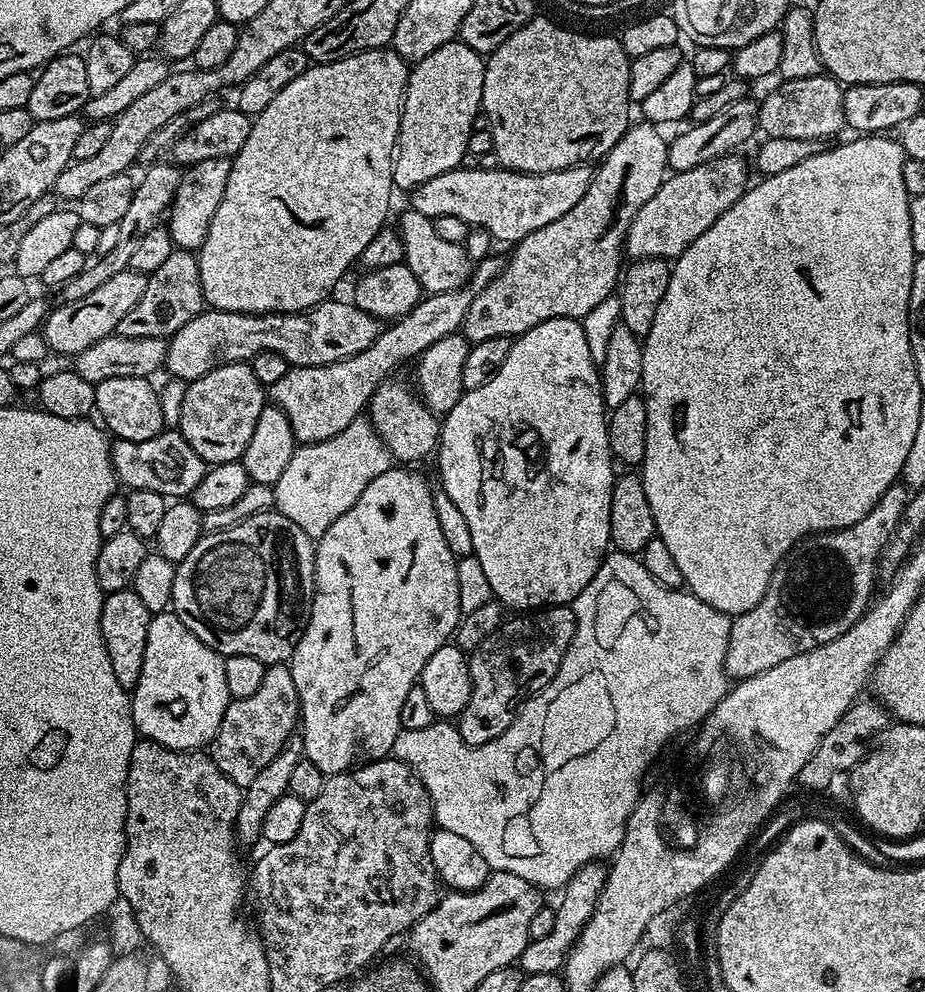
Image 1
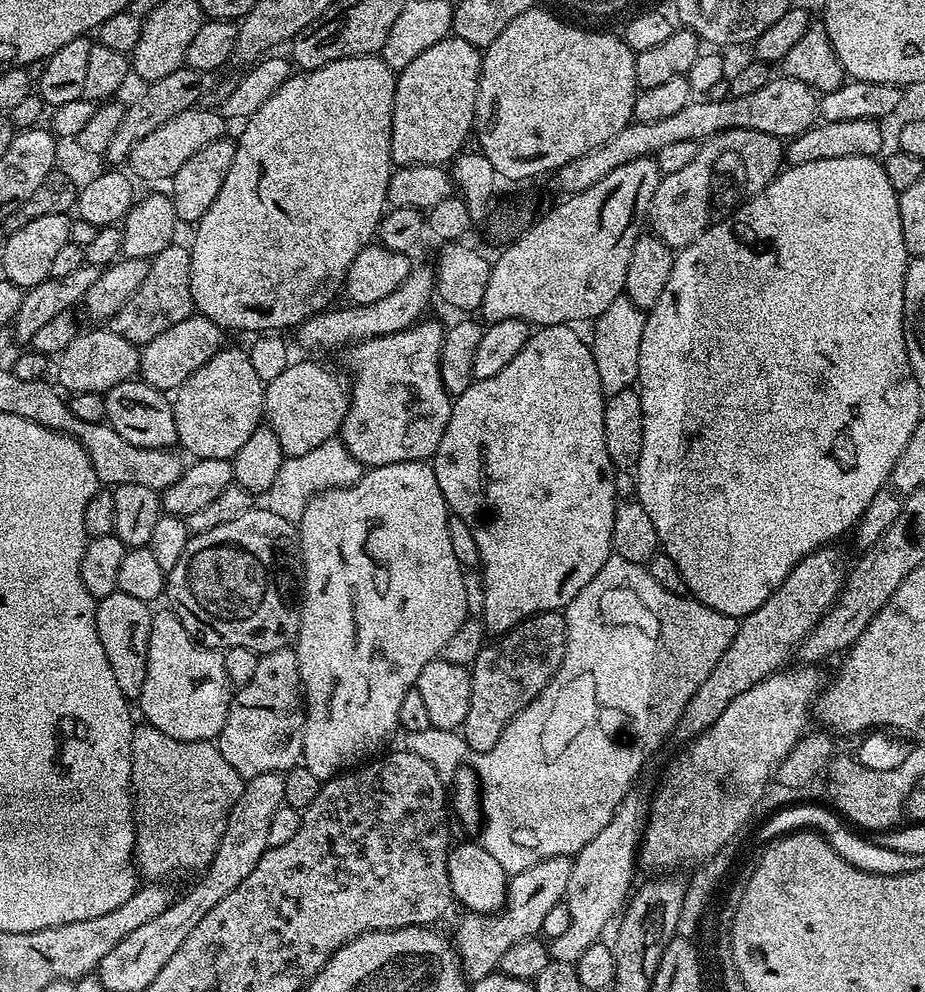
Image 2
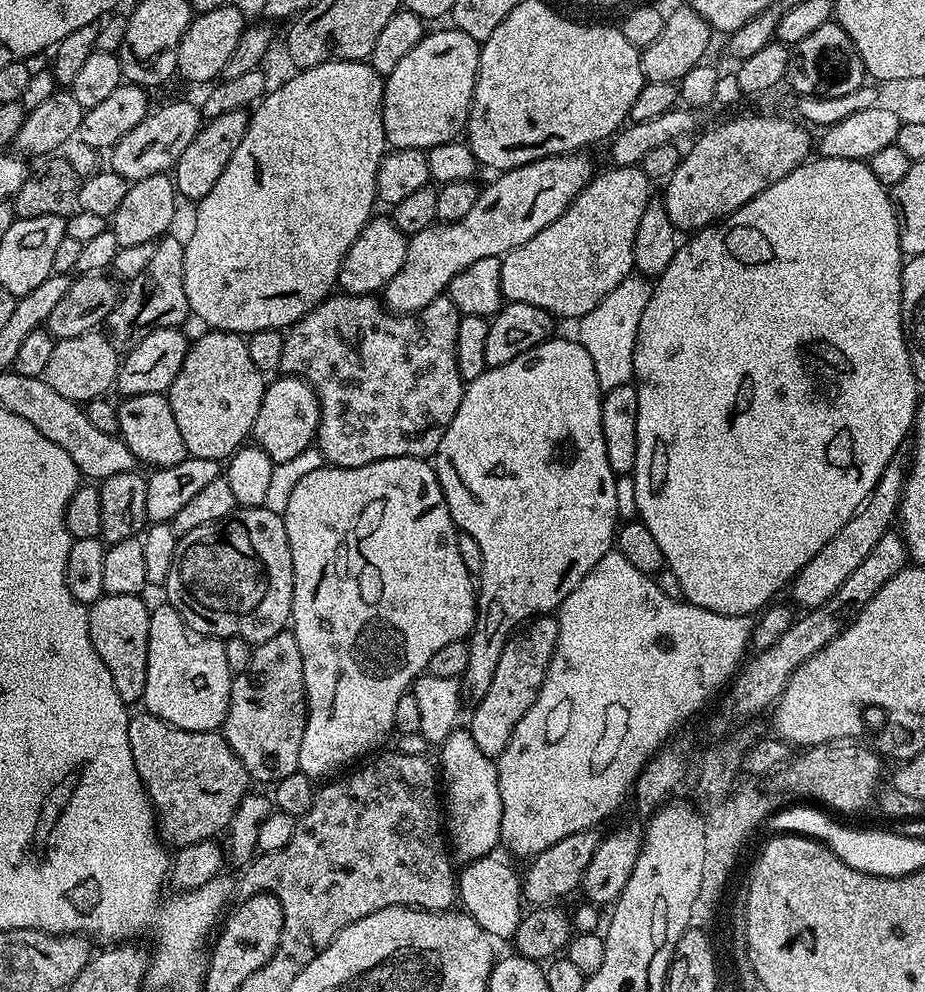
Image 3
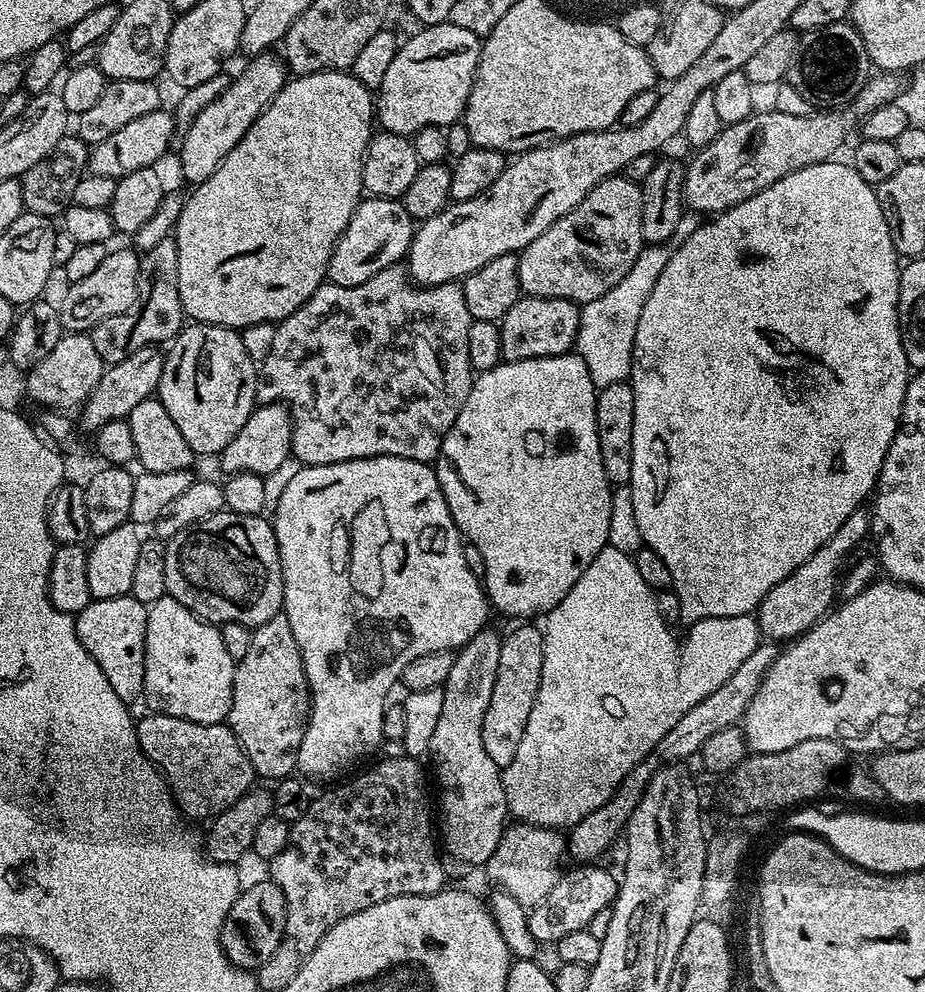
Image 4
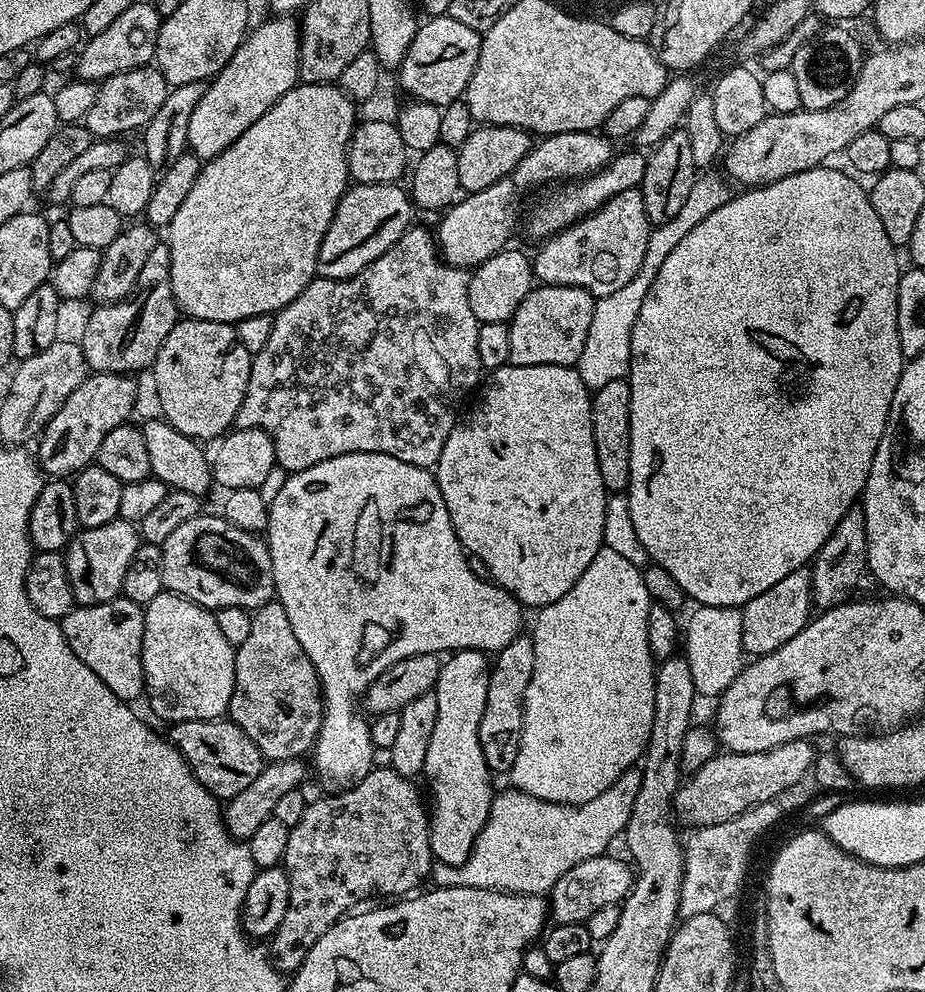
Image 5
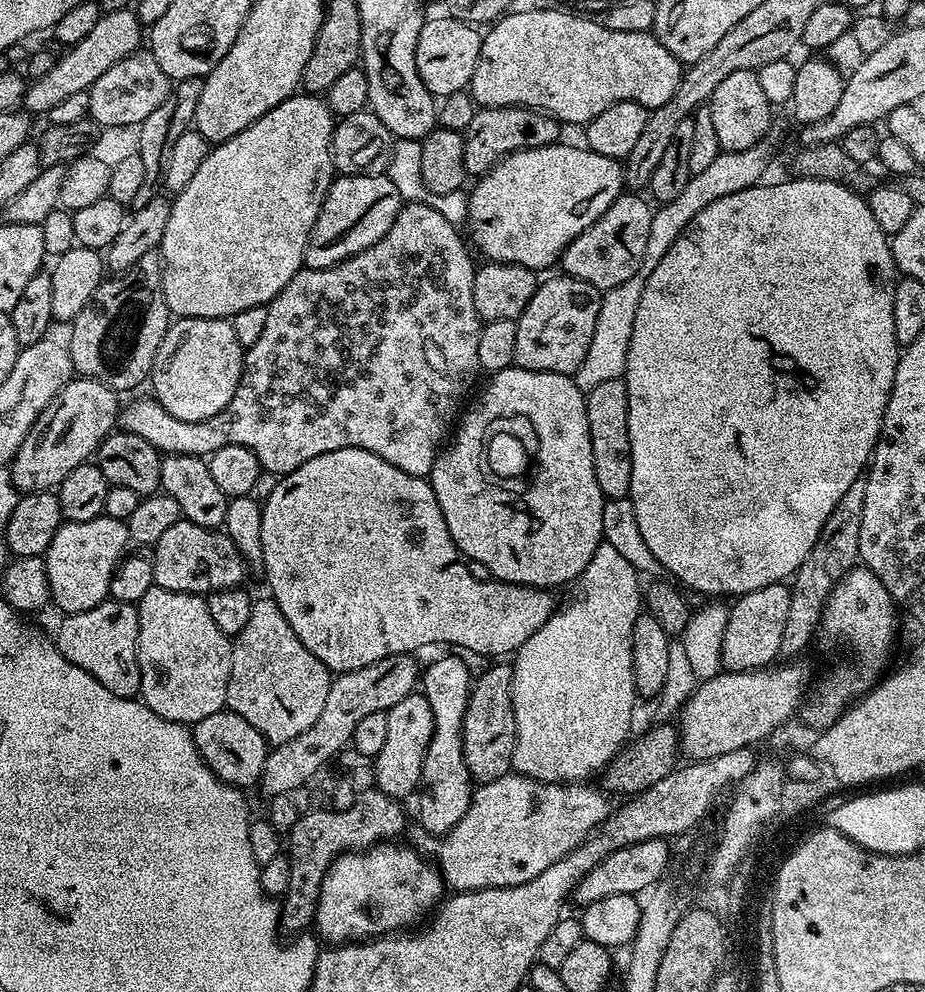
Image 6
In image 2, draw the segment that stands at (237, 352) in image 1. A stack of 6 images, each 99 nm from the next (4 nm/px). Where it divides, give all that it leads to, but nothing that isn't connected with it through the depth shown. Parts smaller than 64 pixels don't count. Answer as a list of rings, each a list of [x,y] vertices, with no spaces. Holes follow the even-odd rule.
[[[413,266],[406,282],[402,282],[402,286],[394,290],[394,294],[386,294],[386,298],[373,304],[352,304],[347,306],[348,308],[329,307],[311,316],[309,320],[303,320],[295,329],[294,335],[304,348],[317,348],[320,352],[328,352],[331,348],[343,349],[345,346],[359,344],[361,340],[369,340],[375,336],[398,334],[398,330],[411,328],[427,313],[424,311],[427,310],[432,296],[434,300],[435,292],[435,271],[431,267]],[[193,314],[190,318],[178,322],[178,326],[170,326],[170,330],[162,330],[158,338],[154,338],[139,349],[139,375],[147,384],[154,386],[160,392],[175,393],[176,389],[182,386],[182,382],[186,382],[186,378],[190,378],[194,370],[198,370],[198,366],[214,358],[214,354],[218,354],[220,349],[225,347],[224,336],[226,336],[225,329],[210,322],[210,318]]]

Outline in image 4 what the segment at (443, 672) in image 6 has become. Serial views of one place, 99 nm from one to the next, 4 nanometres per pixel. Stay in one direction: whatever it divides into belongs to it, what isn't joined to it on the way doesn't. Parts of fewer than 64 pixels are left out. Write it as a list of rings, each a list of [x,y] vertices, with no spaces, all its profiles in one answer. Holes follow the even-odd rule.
[[[485,630],[474,634],[468,644],[463,644],[455,653],[450,674],[444,683],[442,694],[442,714],[438,717],[438,726],[434,738],[430,738],[428,752],[432,764],[436,767],[434,784],[440,787],[438,796],[438,851],[444,867],[445,877],[460,882],[463,876],[476,872],[487,865],[494,854],[504,829],[510,820],[506,790],[502,779],[502,770],[490,759],[490,754],[482,746],[482,718],[486,718],[486,706],[490,706],[490,694],[494,690],[494,678],[498,678],[498,654],[500,653],[501,633]]]

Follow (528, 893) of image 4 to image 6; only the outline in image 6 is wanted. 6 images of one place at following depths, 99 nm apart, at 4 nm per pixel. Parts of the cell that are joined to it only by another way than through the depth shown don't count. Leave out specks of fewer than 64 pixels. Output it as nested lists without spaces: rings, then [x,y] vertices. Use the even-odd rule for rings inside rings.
[[[519,774],[479,785],[459,826],[435,841],[435,863],[445,885],[456,892],[505,888],[530,882],[546,866],[554,866],[610,815],[609,797],[591,792],[588,786],[584,782],[547,784]]]

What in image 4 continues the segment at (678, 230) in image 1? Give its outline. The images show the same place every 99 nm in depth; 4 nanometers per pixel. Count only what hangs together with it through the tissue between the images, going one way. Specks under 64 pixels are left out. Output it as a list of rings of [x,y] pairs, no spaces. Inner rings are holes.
[[[816,110],[807,116],[767,111],[757,111],[742,122],[721,127],[718,138],[714,138],[710,146],[699,149],[692,161],[687,161],[684,169],[684,202],[691,211],[719,214],[727,208],[738,206],[738,202],[746,202],[746,198],[754,198],[754,194],[766,190],[766,186],[774,186],[778,178],[786,178],[786,174],[794,174],[794,170],[831,161],[836,148],[843,146],[848,127],[852,124],[851,118],[843,116],[845,113],[840,110]]]

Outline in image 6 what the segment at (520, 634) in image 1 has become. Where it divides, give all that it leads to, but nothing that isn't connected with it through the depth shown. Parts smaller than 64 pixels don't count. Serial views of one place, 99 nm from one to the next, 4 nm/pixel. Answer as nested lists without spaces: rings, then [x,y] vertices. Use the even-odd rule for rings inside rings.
[[[508,662],[493,664],[496,664],[493,668],[475,677],[462,726],[466,766],[477,785],[489,784],[513,771],[516,723],[512,701],[512,666]]]

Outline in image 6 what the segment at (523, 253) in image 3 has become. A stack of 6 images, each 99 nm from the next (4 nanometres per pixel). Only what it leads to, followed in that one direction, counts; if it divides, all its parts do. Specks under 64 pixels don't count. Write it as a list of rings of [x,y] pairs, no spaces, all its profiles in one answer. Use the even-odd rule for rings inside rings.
[[[621,194],[613,202],[610,210],[598,218],[566,250],[559,258],[558,264],[563,275],[573,276],[582,282],[590,282],[590,286],[607,290],[614,286],[622,286],[626,278],[630,278],[640,268],[642,254],[646,254],[646,238],[650,238],[650,222],[653,205],[640,194]]]

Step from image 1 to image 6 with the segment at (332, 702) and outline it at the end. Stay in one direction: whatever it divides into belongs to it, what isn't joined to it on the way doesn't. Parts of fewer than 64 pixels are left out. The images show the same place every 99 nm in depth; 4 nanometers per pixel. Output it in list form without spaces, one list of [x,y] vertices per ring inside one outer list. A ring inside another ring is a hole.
[[[343,448],[342,450],[330,450],[330,454],[318,454],[318,458],[310,458],[310,462],[302,462],[302,466],[298,466],[298,470],[289,472],[286,476],[277,479],[274,486],[274,494],[270,494],[270,498],[263,501],[262,504],[262,558],[264,559],[264,568],[262,576],[268,579],[268,588],[271,599],[276,601],[276,605],[282,610],[282,614],[286,614],[286,622],[290,622],[294,634],[298,634],[298,639],[302,641],[302,646],[306,646],[306,650],[310,650],[310,654],[314,654],[314,658],[318,658],[324,665],[328,667],[329,672],[339,674],[349,672],[350,670],[362,670],[362,666],[370,666],[374,662],[378,662],[387,656],[394,654],[419,653],[419,648],[428,648],[431,644],[453,644],[456,648],[469,648],[472,652],[477,652],[480,656],[496,656],[492,658],[508,658],[511,657],[522,646],[522,642],[526,642],[526,638],[530,638],[530,634],[534,634],[534,630],[541,628],[548,621],[553,612],[557,611],[558,603],[551,591],[546,588],[527,588],[521,584],[505,584],[495,578],[490,580],[479,580],[474,578],[474,574],[470,574],[465,557],[461,556],[460,551],[456,549],[454,538],[450,538],[450,530],[446,530],[446,518],[442,518],[442,506],[438,506],[438,498],[434,498],[434,490],[431,483],[425,477],[415,476],[414,474],[406,474],[402,470],[398,470],[398,466],[394,466],[390,462],[386,462],[382,458],[378,458],[378,454],[370,454],[361,448]]]

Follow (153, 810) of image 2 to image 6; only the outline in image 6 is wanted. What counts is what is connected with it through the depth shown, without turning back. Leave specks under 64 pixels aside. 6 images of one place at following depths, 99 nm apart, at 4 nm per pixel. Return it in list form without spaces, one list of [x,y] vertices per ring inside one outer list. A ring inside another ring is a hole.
[[[225,710],[202,718],[191,725],[191,729],[202,758],[219,780],[234,784],[241,790],[248,790],[251,784],[253,787],[259,781],[262,766],[266,766],[270,745],[254,726],[250,726],[250,722],[246,722],[246,718]]]

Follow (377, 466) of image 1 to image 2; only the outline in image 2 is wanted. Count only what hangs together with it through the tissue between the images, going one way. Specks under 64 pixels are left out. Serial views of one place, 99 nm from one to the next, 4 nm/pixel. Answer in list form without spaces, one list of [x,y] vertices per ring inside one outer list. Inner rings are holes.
[[[339,438],[327,440],[322,442],[322,446],[314,446],[314,450],[309,450],[306,454],[285,458],[282,466],[278,466],[278,474],[266,494],[266,506],[271,512],[278,514],[278,518],[298,522],[306,506],[319,492],[348,488],[358,483],[365,471],[364,465],[353,458]]]

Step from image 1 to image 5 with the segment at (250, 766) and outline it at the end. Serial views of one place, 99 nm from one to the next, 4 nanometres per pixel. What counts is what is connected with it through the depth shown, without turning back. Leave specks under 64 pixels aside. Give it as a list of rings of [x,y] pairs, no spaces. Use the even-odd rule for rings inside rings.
[[[273,598],[252,612],[252,625],[246,642],[235,645],[234,694],[230,698],[230,719],[254,741],[265,761],[299,760],[311,753],[320,724],[324,721],[324,698],[320,679],[306,658],[306,650],[298,646],[290,618]]]

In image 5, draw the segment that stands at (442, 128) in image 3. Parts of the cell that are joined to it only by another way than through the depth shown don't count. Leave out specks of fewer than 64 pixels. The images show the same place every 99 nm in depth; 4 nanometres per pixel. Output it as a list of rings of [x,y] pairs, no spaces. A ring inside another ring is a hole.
[[[450,15],[434,16],[419,25],[398,67],[400,84],[413,101],[445,106],[459,101],[468,89],[480,53],[481,33],[462,26]]]

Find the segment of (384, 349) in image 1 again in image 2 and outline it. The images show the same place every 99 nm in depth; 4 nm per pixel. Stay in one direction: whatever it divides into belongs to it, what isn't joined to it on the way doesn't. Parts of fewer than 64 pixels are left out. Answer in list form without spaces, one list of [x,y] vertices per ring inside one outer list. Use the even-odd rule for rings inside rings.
[[[308,360],[301,364],[292,362],[279,378],[264,386],[263,419],[267,428],[274,430],[285,457],[306,454],[339,433],[348,413],[349,399],[350,380],[347,375],[339,376],[334,369],[311,364]]]

